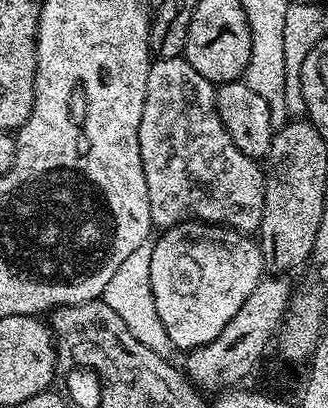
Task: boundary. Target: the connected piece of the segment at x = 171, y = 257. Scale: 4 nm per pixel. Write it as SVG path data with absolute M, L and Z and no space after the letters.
M192 218L177 224L174 228L166 228L160 233L158 240L152 241L153 249L151 250L151 294L155 294L155 310L159 310L159 322L163 322L163 330L167 330L167 338L171 338L174 349L188 350L190 348L198 348L204 344L215 342L215 338L219 338L219 334L223 334L223 330L231 318L235 318L235 314L239 314L239 310L247 302L247 298L251 298L251 290L255 290L257 283L263 279L265 272L265 263L261 257L260 243L252 235L244 232L236 232L233 228L223 228L216 224L206 224L198 222Z

